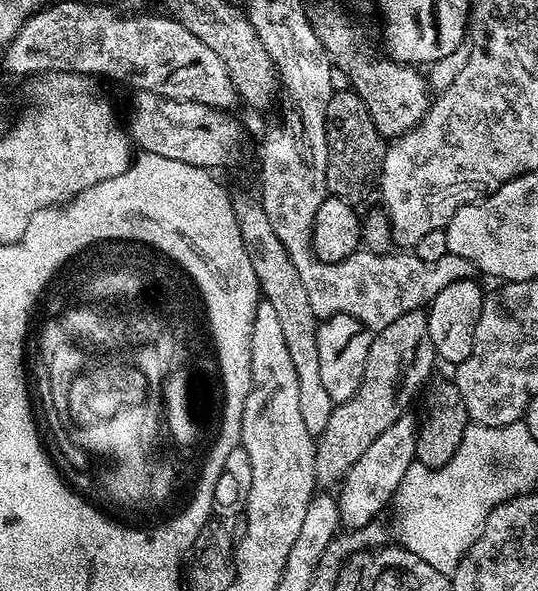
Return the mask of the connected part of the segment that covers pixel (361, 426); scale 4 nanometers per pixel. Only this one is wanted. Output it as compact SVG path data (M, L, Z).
M420 308L395 318L391 326L380 329L374 335L367 350L359 390L347 402L333 405L331 418L316 441L315 478L322 489L329 490L332 484L340 485L371 442L410 411L409 403L416 398L417 391L419 396L430 383L434 375L433 360L437 359L429 333L429 318Z

